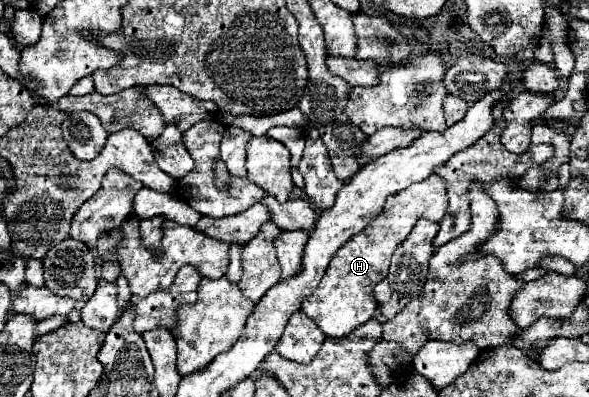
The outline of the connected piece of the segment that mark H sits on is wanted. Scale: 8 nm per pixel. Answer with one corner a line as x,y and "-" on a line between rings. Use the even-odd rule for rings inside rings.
429,175
425,181
413,183
409,185
409,189
387,197
381,215
377,215
377,219
373,219
373,223
369,223
365,231
353,235
353,239
349,239
349,243
345,243
345,247
337,251
321,283
317,285
313,295
309,295
303,301
301,307
327,337
345,337
375,315
377,311
377,301
373,297
375,283
387,277
389,261
397,243
401,243
401,239
409,235
417,219
425,217
441,221
447,209
445,187
447,187
445,179
441,179
439,175

